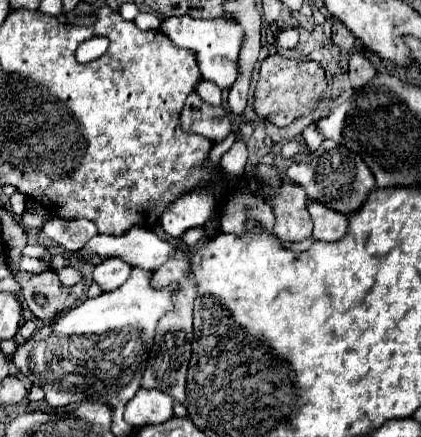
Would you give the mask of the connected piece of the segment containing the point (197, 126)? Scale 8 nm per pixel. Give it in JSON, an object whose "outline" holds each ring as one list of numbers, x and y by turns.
{"outline":[[193,91,185,102,181,113,181,127,189,133,211,137,211,141,221,141,229,135,231,121,223,107,214,107,205,103,197,91]]}

